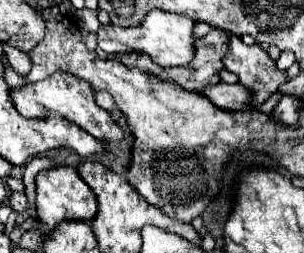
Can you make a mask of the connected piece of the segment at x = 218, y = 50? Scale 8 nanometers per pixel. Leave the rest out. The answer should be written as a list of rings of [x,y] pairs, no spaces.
[[[213,28],[207,36],[203,36],[203,38],[199,38],[197,42],[195,42],[195,60],[185,68],[185,72],[191,72],[191,74],[183,74],[181,70],[167,70],[167,68],[159,68],[159,66],[155,66],[151,60],[149,60],[149,56],[141,56],[141,54],[115,54],[115,56],[111,56],[111,54],[105,54],[103,50],[95,50],[97,52],[97,56],[99,58],[103,58],[103,60],[107,60],[107,58],[115,58],[115,60],[119,60],[119,62],[123,62],[127,68],[147,68],[147,72],[149,74],[155,74],[157,72],[157,76],[161,76],[163,80],[175,80],[175,84],[177,86],[183,86],[183,88],[187,88],[187,90],[201,90],[203,86],[207,86],[207,84],[217,84],[219,82],[219,70],[223,70],[225,66],[223,66],[223,56],[227,54],[227,50],[229,50],[229,34],[227,32],[223,32],[223,30],[219,30],[219,28]]]

